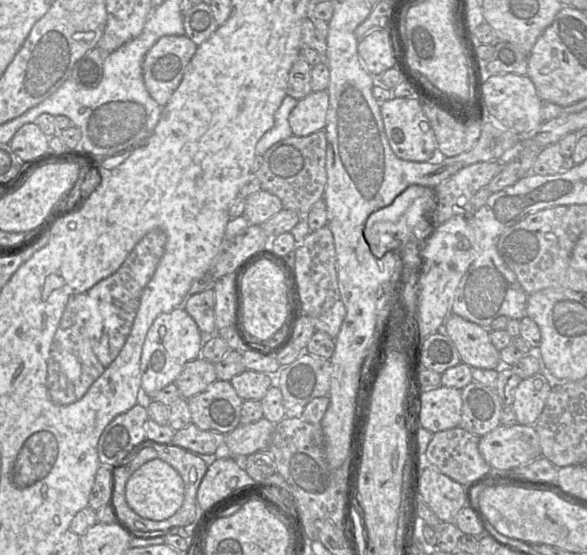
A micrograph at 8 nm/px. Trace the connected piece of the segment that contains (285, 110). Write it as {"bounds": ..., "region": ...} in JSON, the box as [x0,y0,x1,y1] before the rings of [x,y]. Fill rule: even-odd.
{"bounds":[255,95,298,155],"region":[[[286,95],[280,107],[274,115],[274,125],[257,142],[255,152],[257,155],[263,155],[274,144],[293,135],[289,124],[289,115],[298,104],[297,99]]]}

